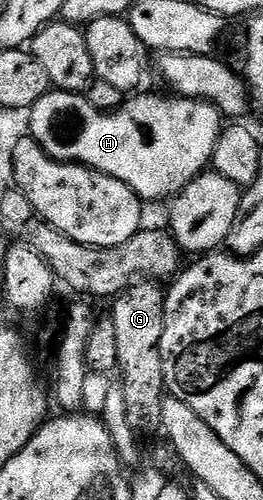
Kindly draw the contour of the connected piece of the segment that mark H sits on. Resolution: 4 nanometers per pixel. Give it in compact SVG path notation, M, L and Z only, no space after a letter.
M50 90L30 110L30 135L52 160L82 164L118 178L141 201L167 201L211 165L222 117L213 104L204 100L186 100L172 94L140 95L125 99L113 112L99 112L87 95Z

